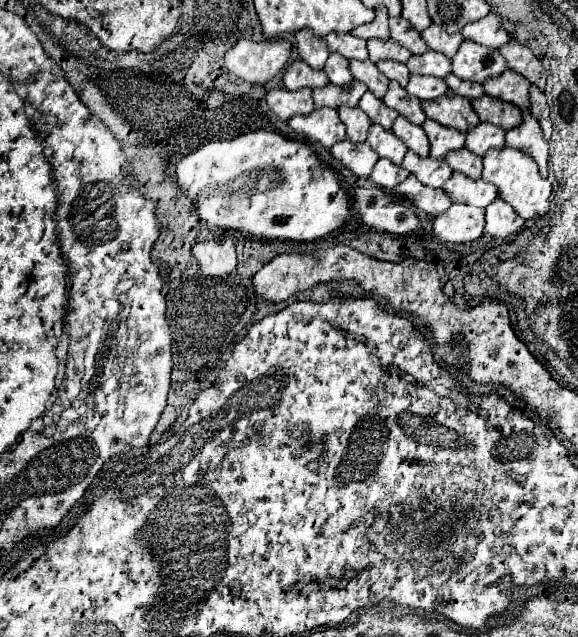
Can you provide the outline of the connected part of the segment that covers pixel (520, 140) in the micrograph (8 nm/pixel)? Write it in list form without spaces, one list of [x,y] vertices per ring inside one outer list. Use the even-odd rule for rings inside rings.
[[[524,112],[524,124],[520,128],[512,128],[506,132],[506,148],[514,148],[530,156],[538,164],[540,176],[548,178],[548,142],[542,136],[538,120],[532,118],[530,112]]]

